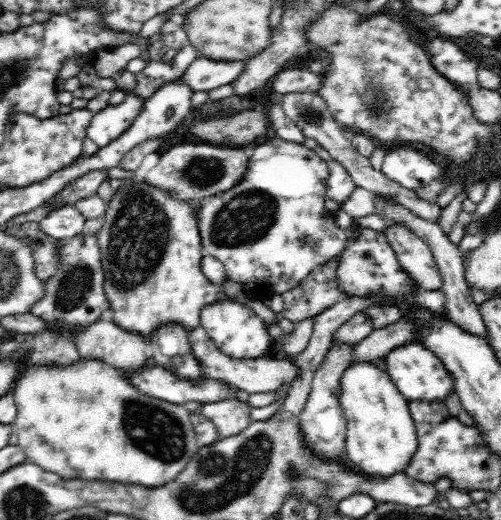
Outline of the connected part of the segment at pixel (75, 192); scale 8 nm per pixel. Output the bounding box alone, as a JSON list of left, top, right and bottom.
[43,170,107,209]

